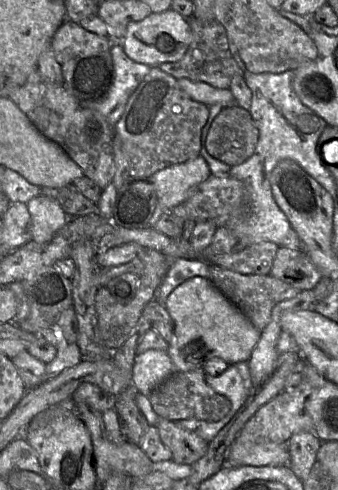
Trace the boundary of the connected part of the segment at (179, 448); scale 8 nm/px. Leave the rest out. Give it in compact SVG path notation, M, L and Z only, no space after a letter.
M158 416L155 426L176 463L192 466L208 449L208 442L196 433L181 428L175 421Z

